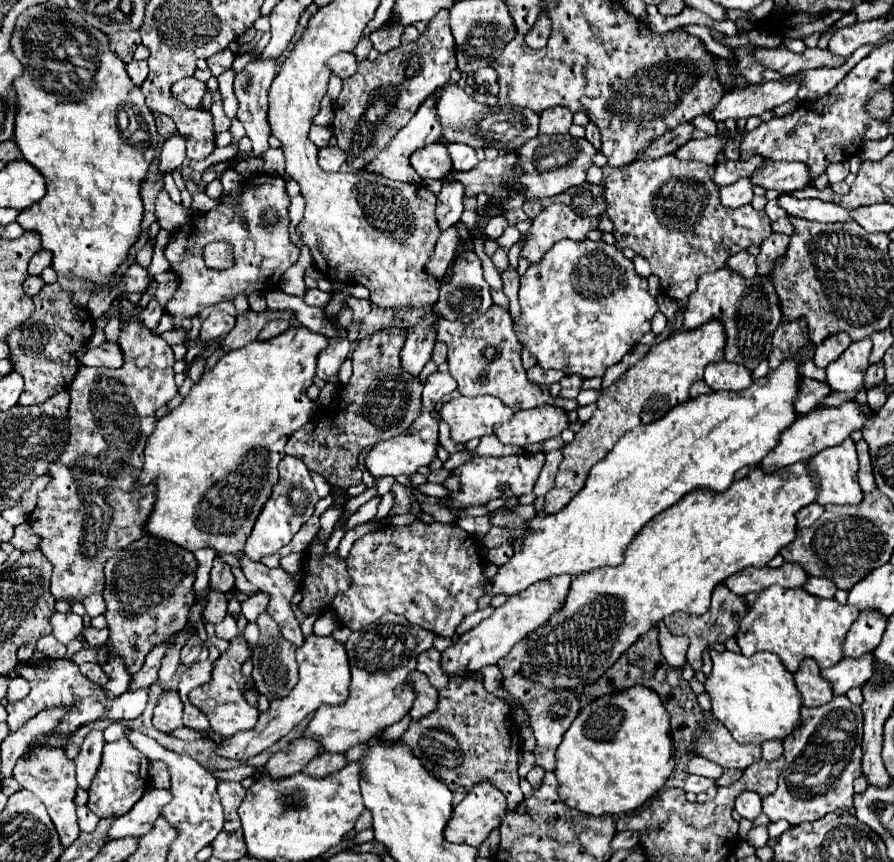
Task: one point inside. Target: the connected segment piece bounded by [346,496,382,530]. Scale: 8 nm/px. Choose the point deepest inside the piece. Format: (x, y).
(368, 511)

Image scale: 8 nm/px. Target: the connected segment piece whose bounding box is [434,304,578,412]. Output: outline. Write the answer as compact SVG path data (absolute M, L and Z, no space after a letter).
M492 304L492 308L484 316L472 322L452 322L446 318L438 318L438 322L434 324L434 332L436 340L448 344L448 372L458 382L458 390L462 396L498 396L514 410L536 408L542 404L558 404L560 408L566 408L566 412L578 408L576 400L564 400L560 396L552 398L548 388L538 386L526 378L526 370L520 360L522 344L516 336L514 320L506 308Z

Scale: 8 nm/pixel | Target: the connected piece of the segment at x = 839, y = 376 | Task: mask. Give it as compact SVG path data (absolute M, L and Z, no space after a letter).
M864 338L858 342L852 342L848 350L826 368L826 380L832 390L838 392L858 392L856 400L866 402L866 390L864 390L864 374L870 366L870 352L872 352L872 340Z

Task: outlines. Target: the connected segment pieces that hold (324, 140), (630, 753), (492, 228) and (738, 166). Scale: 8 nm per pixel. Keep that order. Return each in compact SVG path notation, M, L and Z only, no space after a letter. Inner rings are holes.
M312 126L312 128L310 128L310 140L312 140L318 148L326 146L330 138L332 138L332 130L330 130L330 128L326 128L326 126Z
M636 684L634 688L600 696L580 710L556 750L554 774L560 782L560 796L566 800L566 804L570 804L570 808L576 808L590 816L620 814L640 808L664 788L664 782L674 770L672 756L670 716L666 714L664 704L654 690Z
M498 214L498 216L492 216L490 222L488 222L488 226L486 226L486 234L488 234L488 238L496 240L508 226L510 226L510 224L508 224L508 220L506 220L504 214L502 214L502 216L500 216L500 214Z
M752 156L750 160L726 160L724 164L716 164L716 174L714 174L714 182L718 186L728 186L734 184L736 180L744 178L744 176L752 176L760 166L764 164L762 156Z

